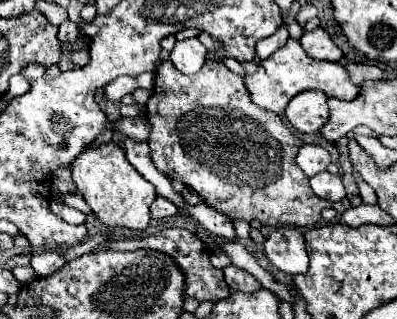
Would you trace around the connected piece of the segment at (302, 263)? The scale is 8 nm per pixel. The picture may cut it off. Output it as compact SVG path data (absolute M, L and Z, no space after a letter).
M276 228L264 242L268 260L282 272L294 276L308 270L308 254L304 236L298 228Z

